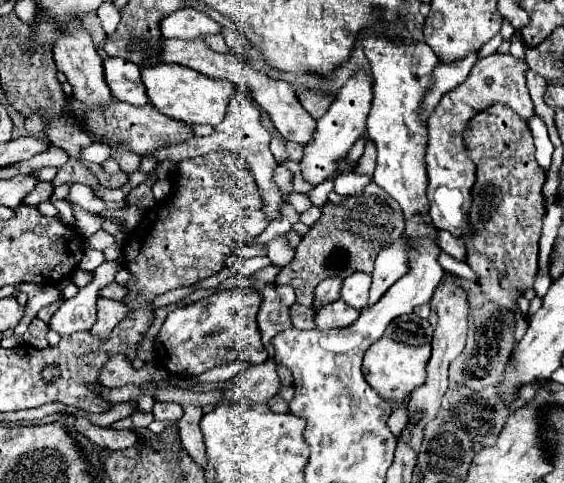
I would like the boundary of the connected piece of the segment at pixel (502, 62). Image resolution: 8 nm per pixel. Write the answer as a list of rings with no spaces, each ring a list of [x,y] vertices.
[[[488,55],[480,59],[468,79],[460,83],[452,93],[446,93],[440,105],[428,119],[428,149],[426,149],[426,171],[428,171],[428,189],[426,197],[430,203],[430,217],[438,229],[446,229],[456,237],[464,237],[468,231],[468,211],[470,211],[470,189],[474,183],[474,165],[466,157],[462,131],[470,117],[480,109],[486,109],[494,103],[510,105],[522,119],[530,119],[534,105],[526,87],[526,61],[506,55]]]

